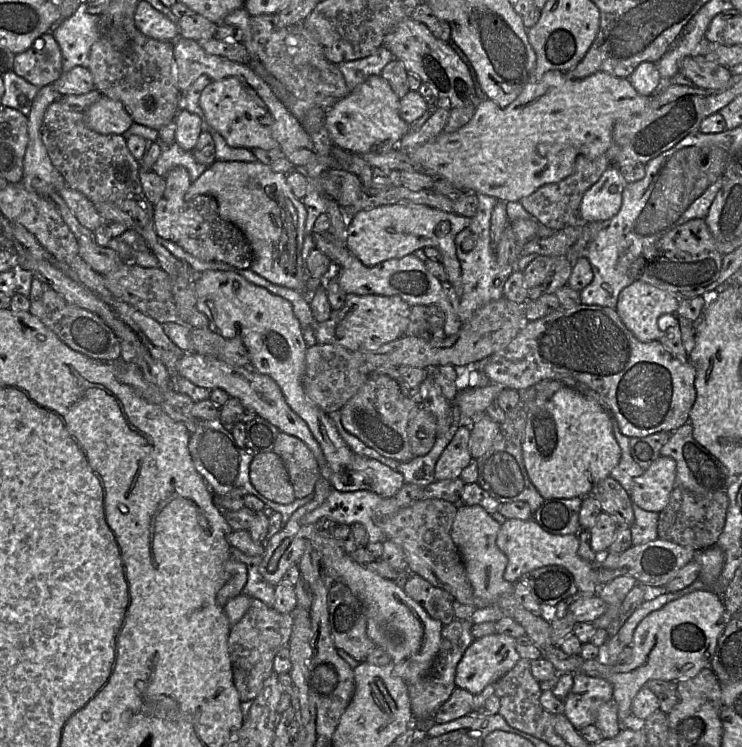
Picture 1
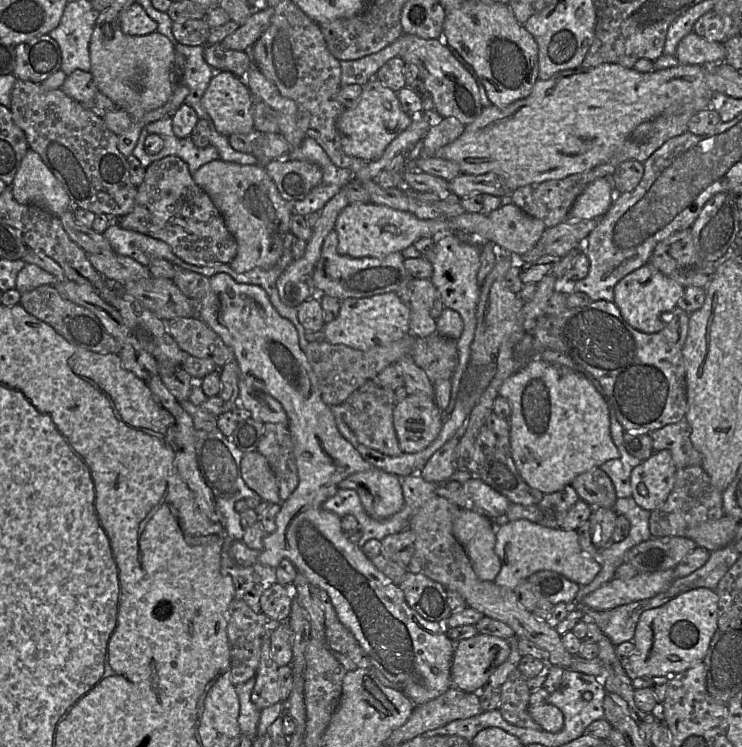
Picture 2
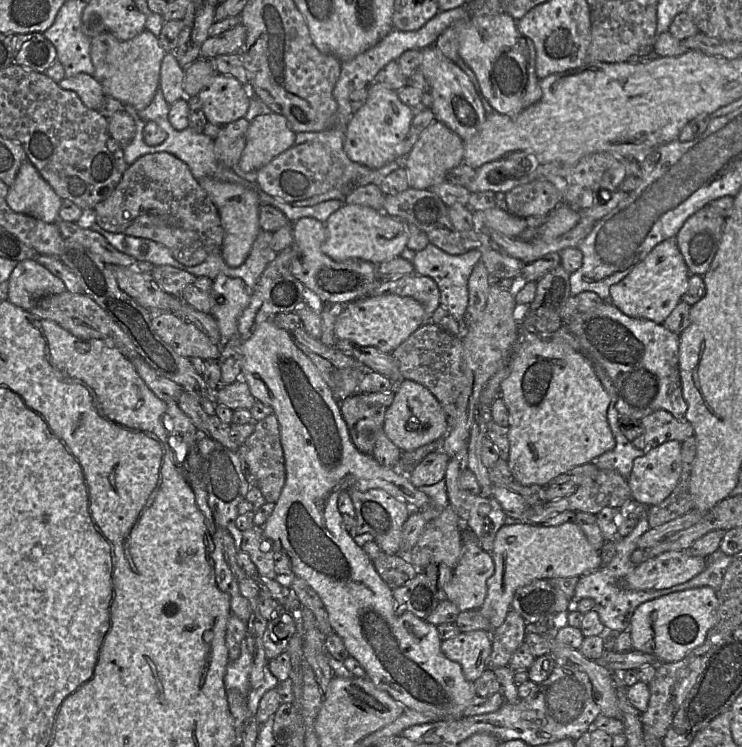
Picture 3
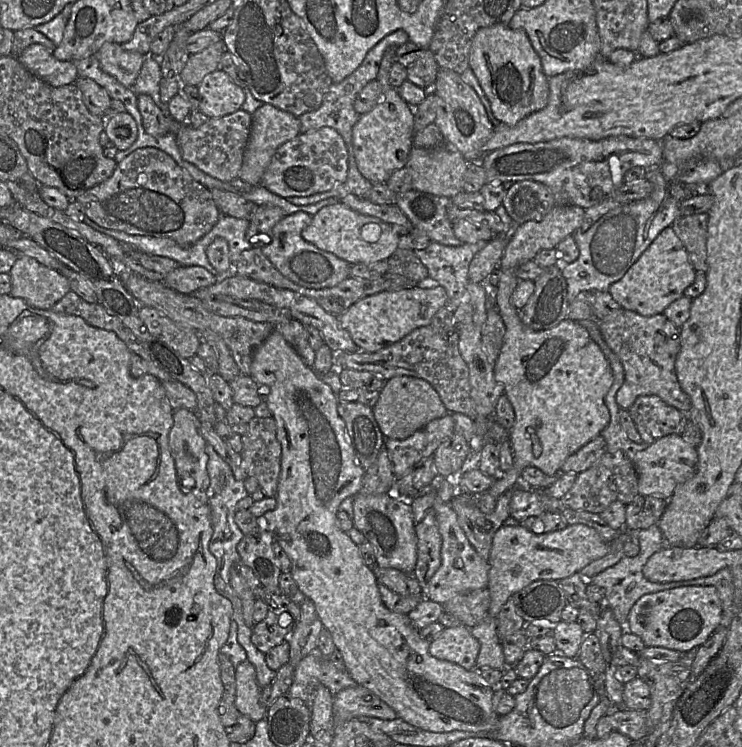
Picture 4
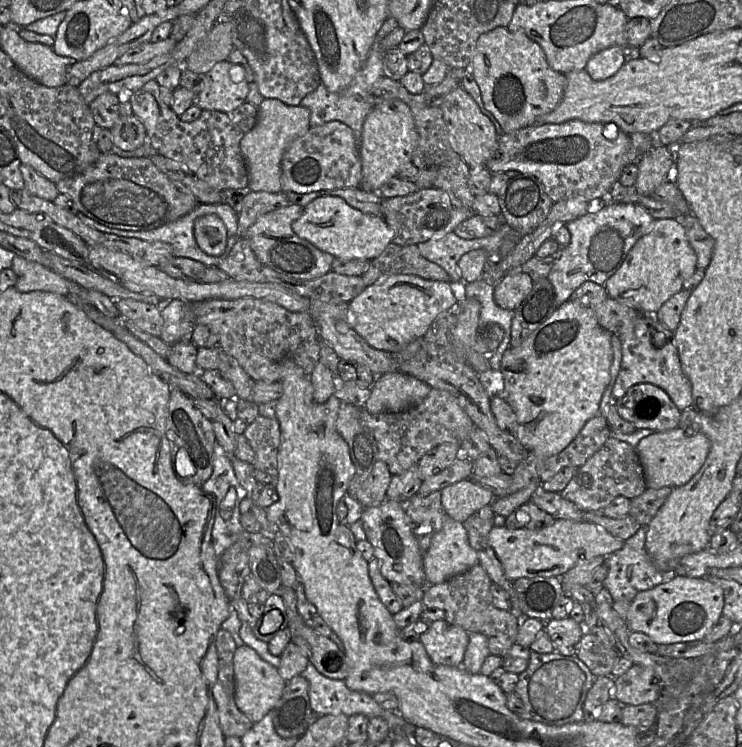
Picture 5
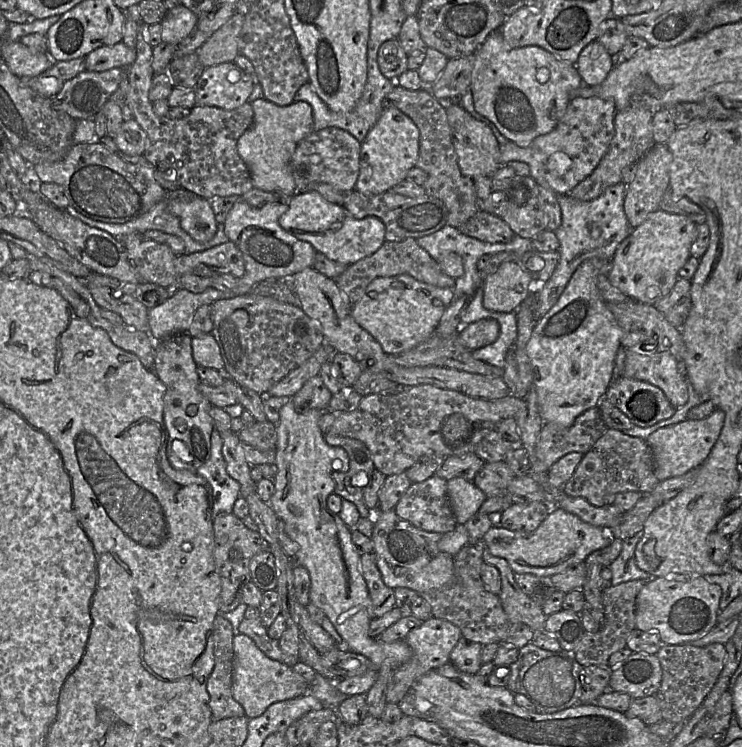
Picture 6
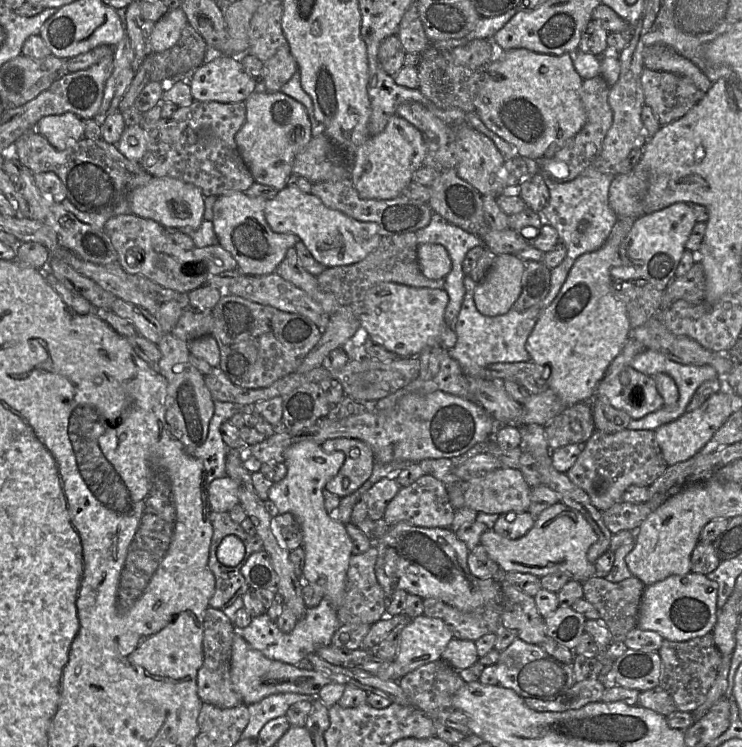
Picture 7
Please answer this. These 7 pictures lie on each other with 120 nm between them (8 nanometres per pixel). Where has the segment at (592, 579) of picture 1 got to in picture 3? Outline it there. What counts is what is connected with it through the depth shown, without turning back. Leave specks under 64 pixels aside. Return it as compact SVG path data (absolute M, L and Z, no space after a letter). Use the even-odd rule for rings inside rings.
M571 521L550 527L529 523L505 524L496 535L491 556L495 564L495 572L487 581L487 596L479 609L480 613L490 622L491 636L493 631L504 623L508 612L512 609L514 594L520 587L536 579L581 577L603 566L601 552L592 547L581 528Z

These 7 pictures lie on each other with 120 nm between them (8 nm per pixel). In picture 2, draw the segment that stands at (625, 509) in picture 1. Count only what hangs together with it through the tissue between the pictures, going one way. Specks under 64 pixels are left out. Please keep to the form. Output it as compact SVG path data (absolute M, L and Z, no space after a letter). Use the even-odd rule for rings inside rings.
M599 467L578 475L570 484L593 508L614 509L617 495L610 477Z

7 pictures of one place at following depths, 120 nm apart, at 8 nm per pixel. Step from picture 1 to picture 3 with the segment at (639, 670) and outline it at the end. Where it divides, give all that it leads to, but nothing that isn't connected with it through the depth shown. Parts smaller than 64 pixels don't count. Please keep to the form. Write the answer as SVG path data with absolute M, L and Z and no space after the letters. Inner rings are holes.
M698 587L670 593L640 604L633 613L629 632L632 648L654 656L658 663L677 662L702 645L717 621L716 591Z

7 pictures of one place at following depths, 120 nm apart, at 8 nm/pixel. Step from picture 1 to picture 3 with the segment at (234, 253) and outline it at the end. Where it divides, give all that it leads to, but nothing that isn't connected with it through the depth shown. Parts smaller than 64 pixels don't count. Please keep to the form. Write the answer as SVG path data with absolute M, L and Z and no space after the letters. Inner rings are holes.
M167 152L143 155L129 165L112 194L97 204L93 211L96 224L104 230L161 243L177 261L186 266L204 262L210 254L221 250L224 240L224 229L216 206L195 179L189 166Z

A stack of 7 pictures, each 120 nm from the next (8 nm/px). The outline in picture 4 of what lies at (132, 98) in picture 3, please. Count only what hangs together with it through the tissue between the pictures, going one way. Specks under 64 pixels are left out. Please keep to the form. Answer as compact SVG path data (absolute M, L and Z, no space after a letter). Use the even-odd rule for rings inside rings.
M105 43L95 55L102 71L126 88L133 87L146 58L146 55L124 50L117 43Z

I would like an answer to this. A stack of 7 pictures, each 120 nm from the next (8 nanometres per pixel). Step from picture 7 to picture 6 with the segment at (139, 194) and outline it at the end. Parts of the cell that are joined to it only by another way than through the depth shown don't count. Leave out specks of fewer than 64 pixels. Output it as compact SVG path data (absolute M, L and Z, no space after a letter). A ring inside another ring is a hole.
M185 189L170 191L168 211L177 216L180 225L195 241L207 242L217 231L217 222L208 199Z

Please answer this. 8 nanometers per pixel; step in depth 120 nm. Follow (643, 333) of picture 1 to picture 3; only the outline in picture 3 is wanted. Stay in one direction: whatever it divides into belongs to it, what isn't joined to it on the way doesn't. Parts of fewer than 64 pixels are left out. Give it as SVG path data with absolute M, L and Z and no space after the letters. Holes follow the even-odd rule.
M675 239L664 240L620 282L610 287L610 301L632 318L664 324L688 289L690 272Z

